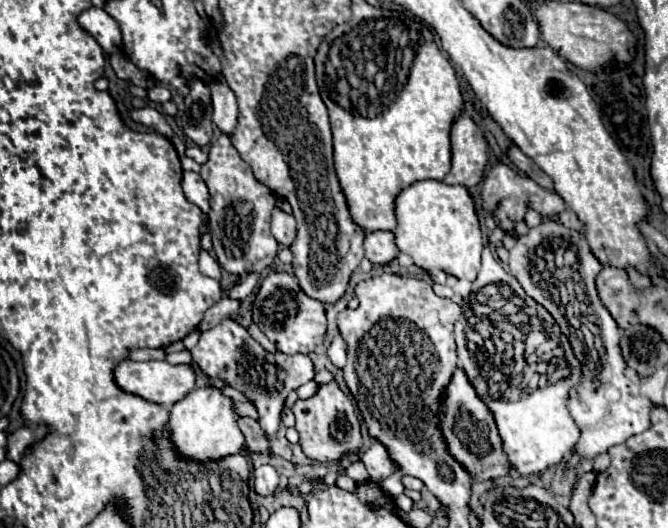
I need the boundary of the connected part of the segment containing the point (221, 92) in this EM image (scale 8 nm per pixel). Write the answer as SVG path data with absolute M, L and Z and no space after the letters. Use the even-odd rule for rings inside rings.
M222 76L210 82L210 92L212 92L212 108L214 108L212 120L224 134L230 136L236 128L236 118L238 118L238 104L234 92L230 90L228 82Z

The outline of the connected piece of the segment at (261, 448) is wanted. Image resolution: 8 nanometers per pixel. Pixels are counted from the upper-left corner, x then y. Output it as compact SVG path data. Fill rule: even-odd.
M240 418L240 420L238 420L238 426L240 426L240 430L244 432L244 436L246 436L246 446L248 446L252 452L270 452L268 440L266 440L260 424L258 424L254 418Z

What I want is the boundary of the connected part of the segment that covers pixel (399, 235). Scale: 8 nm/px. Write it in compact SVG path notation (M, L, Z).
M420 180L402 190L396 198L396 218L398 218L398 228L394 232L396 244L400 252L412 256L414 264L432 272L432 270L444 270L446 274L458 278L458 280L470 280L474 282L480 270L480 254L484 248L484 238L482 238L482 228L480 220L476 214L476 204L468 192L466 186L450 186L438 180Z

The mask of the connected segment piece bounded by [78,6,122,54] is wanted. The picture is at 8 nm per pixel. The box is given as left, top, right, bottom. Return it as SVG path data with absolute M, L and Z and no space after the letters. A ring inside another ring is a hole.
M92 6L90 10L80 14L78 22L80 22L80 26L84 30L88 30L96 38L96 42L108 54L114 54L114 52L120 50L120 46L122 46L122 30L120 30L118 22L114 22L114 18L110 18L110 14L106 14L106 10Z

